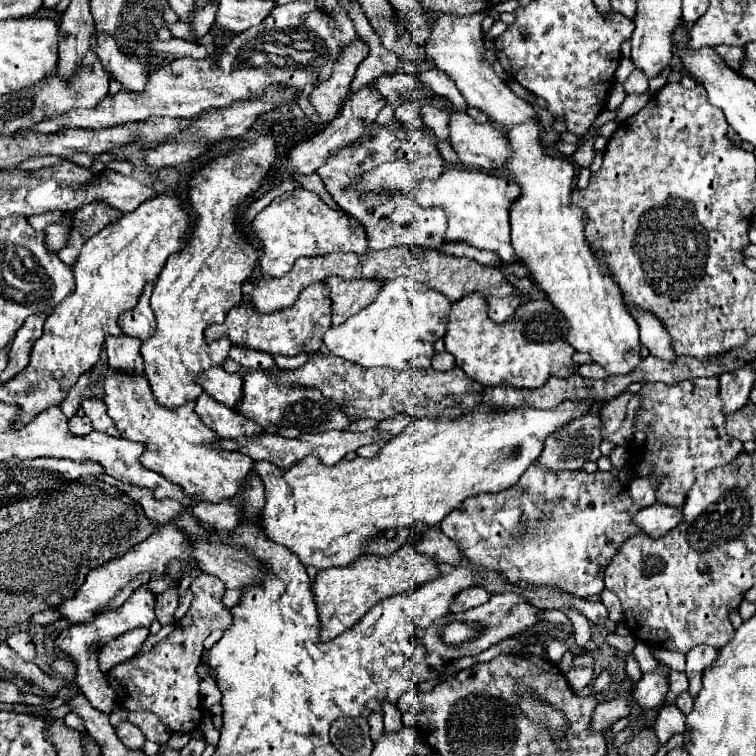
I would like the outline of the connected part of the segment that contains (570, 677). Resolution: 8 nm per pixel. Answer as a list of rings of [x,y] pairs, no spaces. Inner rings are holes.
[[[573,667],[567,673],[567,681],[569,681],[569,685],[571,685],[573,691],[589,685],[591,679],[593,679],[593,667]]]

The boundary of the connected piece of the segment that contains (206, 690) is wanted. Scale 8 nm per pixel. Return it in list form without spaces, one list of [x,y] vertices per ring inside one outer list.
[[[203,665],[199,667],[199,675],[201,675],[201,699],[203,699],[203,707],[209,709],[211,705],[215,705],[215,703],[221,701],[221,693],[219,693],[215,681],[207,675],[207,671],[205,671]]]

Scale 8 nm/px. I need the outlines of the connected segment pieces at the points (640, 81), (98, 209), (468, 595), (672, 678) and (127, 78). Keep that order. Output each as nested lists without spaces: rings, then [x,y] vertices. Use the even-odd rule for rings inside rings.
[[[639,69],[633,71],[631,79],[627,79],[627,81],[623,83],[623,87],[625,87],[625,93],[627,93],[627,95],[633,95],[633,93],[637,93],[637,95],[641,95],[641,93],[649,93],[647,79],[643,77],[643,73],[641,73]]]
[[[104,201],[85,205],[79,211],[75,211],[67,245],[57,253],[59,259],[65,261],[67,265],[73,265],[77,261],[77,257],[79,257],[79,251],[81,251],[83,243],[89,237],[93,237],[99,229],[103,229],[121,215],[122,212],[119,209],[111,207]]]
[[[469,587],[469,589],[463,589],[453,605],[451,605],[451,611],[453,613],[459,613],[459,611],[467,611],[467,609],[473,609],[473,607],[479,607],[483,603],[487,603],[491,597],[491,593],[487,593],[487,589],[483,587]]]
[[[669,671],[669,695],[667,695],[667,701],[669,703],[675,703],[675,697],[683,691],[687,691],[687,675],[685,673],[679,673],[679,671]]]
[[[95,33],[91,37],[91,49],[99,55],[111,77],[121,83],[121,89],[131,89],[131,93],[139,93],[139,89],[143,89],[149,77],[145,67],[137,59],[125,57],[111,37]]]

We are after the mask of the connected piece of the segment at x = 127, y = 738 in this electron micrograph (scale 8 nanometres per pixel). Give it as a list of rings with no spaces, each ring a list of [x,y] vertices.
[[[123,721],[119,727],[117,727],[117,737],[123,741],[123,745],[127,745],[129,749],[143,749],[143,743],[145,743],[145,735],[141,733],[139,727]]]

